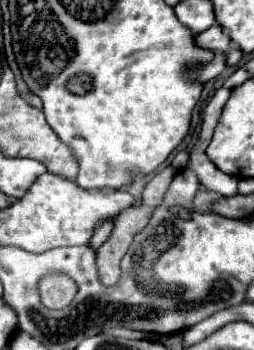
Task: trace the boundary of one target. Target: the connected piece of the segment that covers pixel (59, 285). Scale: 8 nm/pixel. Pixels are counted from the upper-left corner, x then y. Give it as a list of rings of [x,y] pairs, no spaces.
[[[60,273],[48,275],[48,277],[44,277],[44,281],[40,281],[40,297],[48,309],[68,307],[72,303],[74,295],[76,295],[74,281],[68,281]]]

